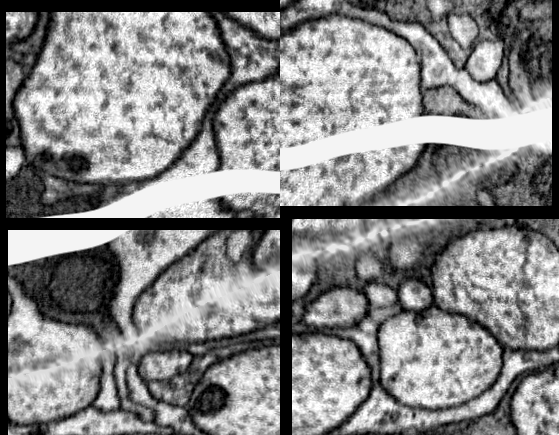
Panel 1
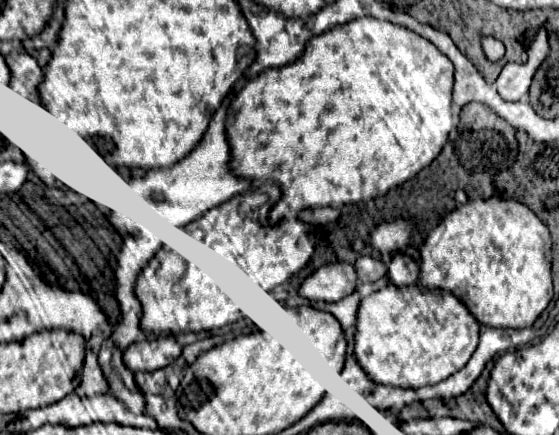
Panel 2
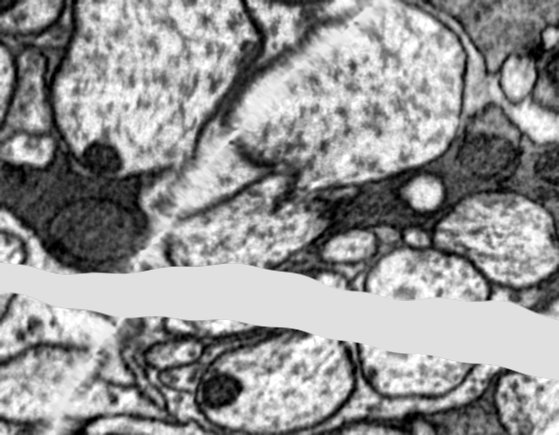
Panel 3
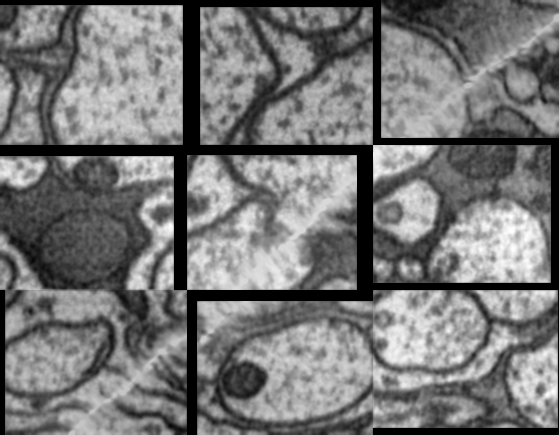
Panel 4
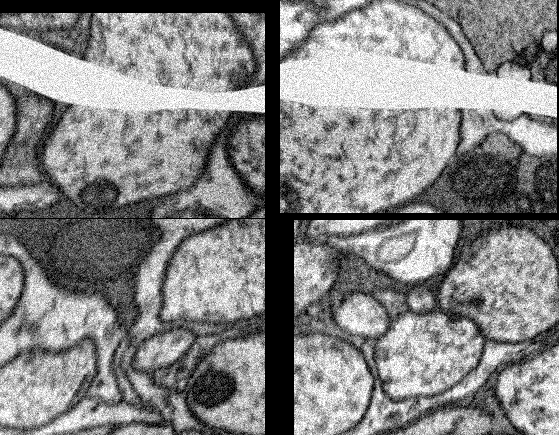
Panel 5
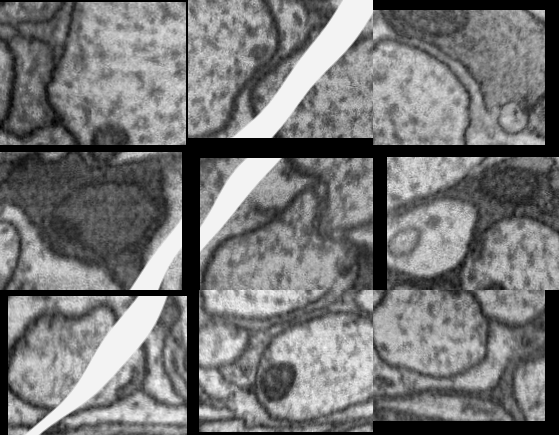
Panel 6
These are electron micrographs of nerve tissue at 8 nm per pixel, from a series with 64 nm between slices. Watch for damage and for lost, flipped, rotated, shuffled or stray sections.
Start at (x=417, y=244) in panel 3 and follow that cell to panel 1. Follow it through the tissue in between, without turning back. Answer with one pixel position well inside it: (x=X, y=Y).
(x=415, y=295)

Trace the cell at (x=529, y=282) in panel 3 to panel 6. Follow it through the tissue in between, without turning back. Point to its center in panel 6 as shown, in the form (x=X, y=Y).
(x=523, y=268)

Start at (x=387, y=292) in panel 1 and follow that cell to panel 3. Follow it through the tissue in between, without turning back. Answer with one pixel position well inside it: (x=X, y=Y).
(x=389, y=235)

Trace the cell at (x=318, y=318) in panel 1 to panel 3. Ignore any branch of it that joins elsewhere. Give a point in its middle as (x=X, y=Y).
(x=352, y=244)

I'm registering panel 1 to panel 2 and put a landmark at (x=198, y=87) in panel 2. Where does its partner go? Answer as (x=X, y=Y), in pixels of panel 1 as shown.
(x=187, y=98)

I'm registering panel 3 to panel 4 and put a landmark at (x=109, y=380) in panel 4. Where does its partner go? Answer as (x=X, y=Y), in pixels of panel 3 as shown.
(x=109, y=390)

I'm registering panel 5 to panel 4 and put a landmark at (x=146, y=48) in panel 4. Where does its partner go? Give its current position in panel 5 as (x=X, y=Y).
(x=145, y=38)

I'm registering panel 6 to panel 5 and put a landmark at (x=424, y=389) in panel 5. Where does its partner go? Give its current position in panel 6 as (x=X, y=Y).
(x=421, y=367)

